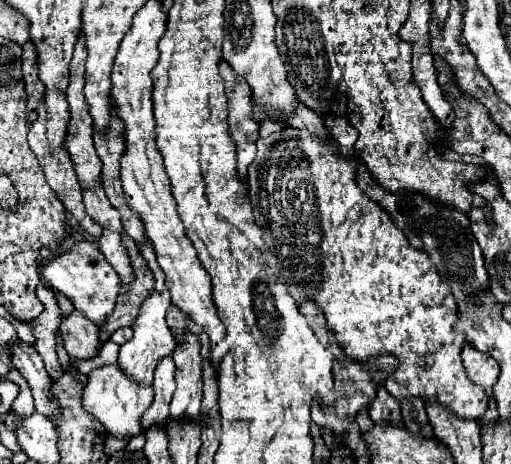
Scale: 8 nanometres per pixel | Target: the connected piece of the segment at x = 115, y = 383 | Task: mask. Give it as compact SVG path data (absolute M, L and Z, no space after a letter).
M117 364L95 368L87 376L87 384L83 388L83 408L93 414L115 438L131 438L141 434L141 414L151 406L151 402L153 386L145 386L129 378Z

